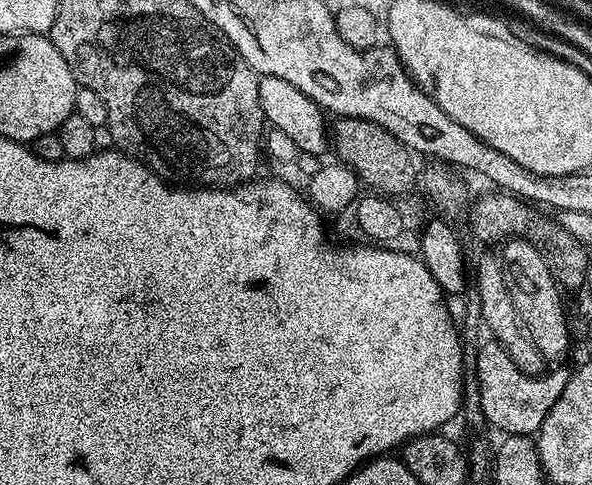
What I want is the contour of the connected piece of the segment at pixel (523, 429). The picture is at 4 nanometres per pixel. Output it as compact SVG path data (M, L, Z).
M497 343L487 346L481 353L480 372L481 382L479 396L481 397L481 411L486 423L502 435L524 434L536 435L540 426L547 418L547 414L554 407L559 396L563 396L563 388L567 388L570 371L553 370L539 374L528 374L520 371L507 351Z

